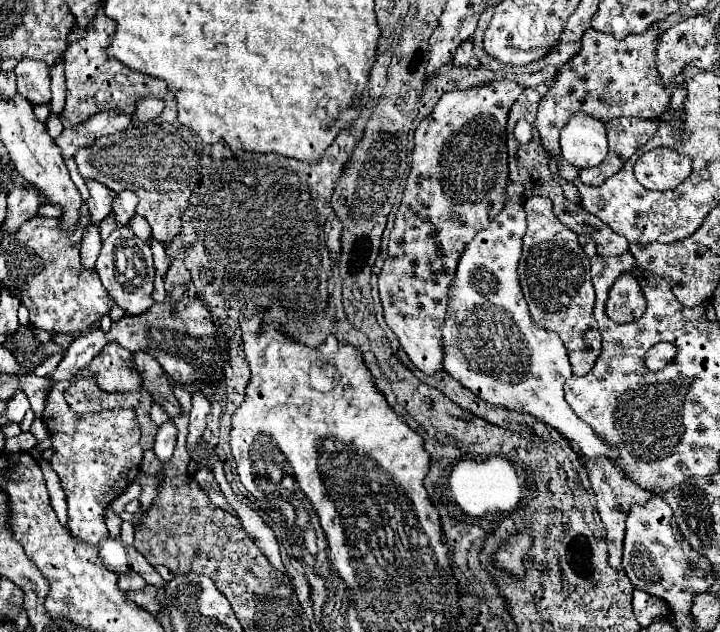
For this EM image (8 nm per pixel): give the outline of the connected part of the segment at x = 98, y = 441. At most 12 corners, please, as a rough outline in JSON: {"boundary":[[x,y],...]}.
{"boundary":[[47,393],[69,529],[97,545],[143,459],[133,411],[73,413]]}

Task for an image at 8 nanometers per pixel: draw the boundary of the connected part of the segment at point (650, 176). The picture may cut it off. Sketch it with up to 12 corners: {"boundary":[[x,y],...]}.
{"boundary":[[659,147],[635,163],[647,189],[675,189],[691,159]]}

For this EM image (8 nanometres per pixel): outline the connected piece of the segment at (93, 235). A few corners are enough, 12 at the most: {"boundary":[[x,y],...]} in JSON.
{"boundary":[[89,225],[81,243],[81,265],[95,267],[101,249],[99,227]]}

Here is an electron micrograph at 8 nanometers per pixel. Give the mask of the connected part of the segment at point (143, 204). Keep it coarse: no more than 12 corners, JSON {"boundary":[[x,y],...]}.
{"boundary":[[183,181],[135,185],[137,213],[167,243],[181,231]]}

